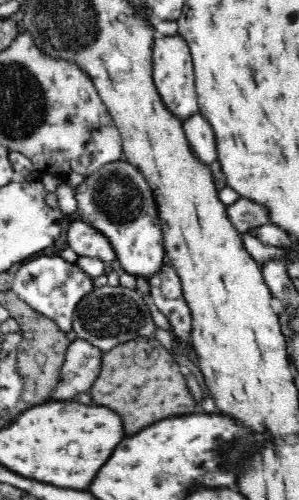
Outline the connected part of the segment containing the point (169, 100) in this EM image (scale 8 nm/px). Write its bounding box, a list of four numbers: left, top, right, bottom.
[152,33,199,121]

